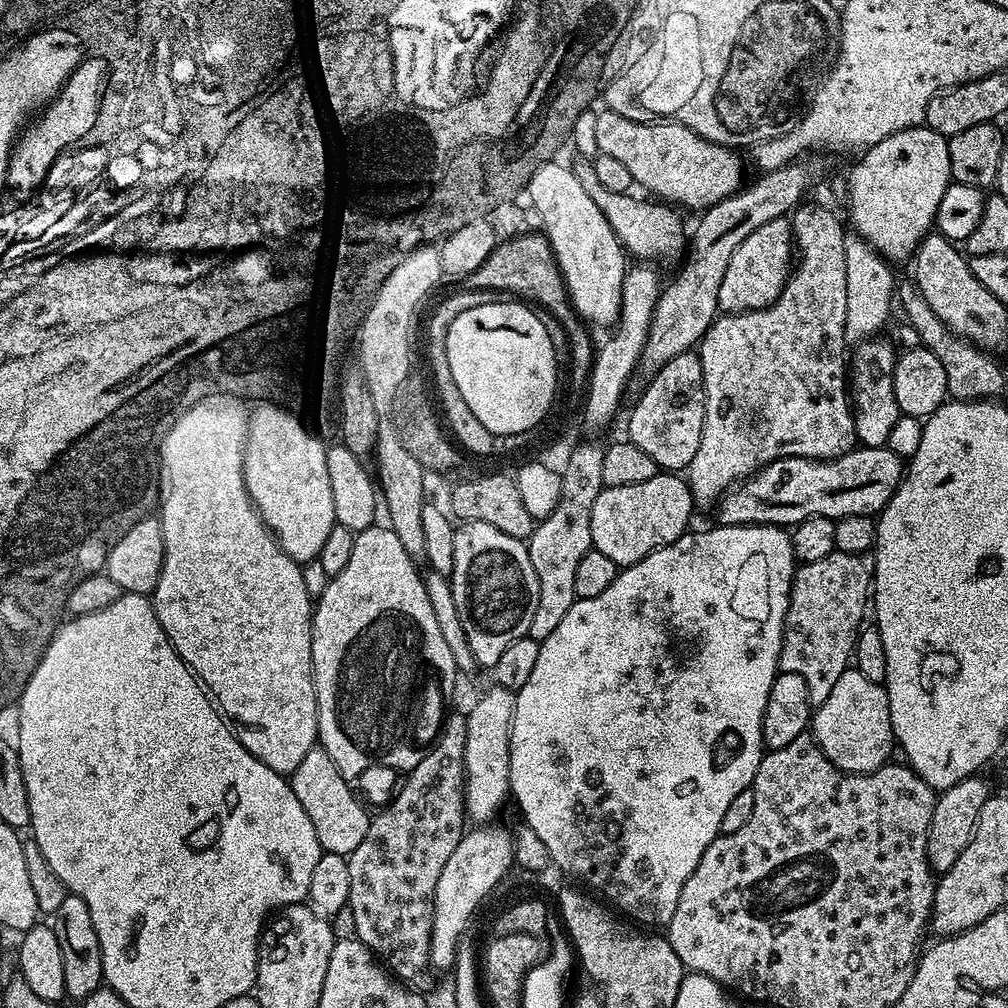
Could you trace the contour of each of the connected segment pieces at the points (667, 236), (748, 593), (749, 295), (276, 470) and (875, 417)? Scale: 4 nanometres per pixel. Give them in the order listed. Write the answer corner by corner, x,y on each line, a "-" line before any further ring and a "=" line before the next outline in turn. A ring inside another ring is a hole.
580,162
574,168
576,177
582,182
586,194
594,198
598,210
604,212
605,218
610,222
614,234
624,245
624,251
629,257
637,256
635,259
640,262
657,262
656,260
679,261
686,252
686,228
680,221
680,216
675,207
667,206
662,202
648,200
635,200
628,192
611,192
598,182
591,163
=
721,524
712,526
709,532
694,532
678,537
670,546
654,550
637,564
621,567
614,582
610,582
610,586
602,590
598,598
576,599
574,606
570,606
570,611
562,617
562,622
558,622
554,634
540,641
538,663
534,665
526,686
515,692
508,790
511,799
516,799
524,815
523,823
534,830
534,834
538,834
553,865
557,864
566,875
581,880
576,882
599,894
617,913
640,926
666,926
670,918
674,918
678,894
682,894
686,878
690,878
698,862
702,862
706,846
710,846
710,842
721,835
722,817
730,807
730,802
734,802
734,797
742,794
742,790
751,788
758,774
758,766
766,751
762,722
770,690
778,675
788,619
788,599
792,593
792,578
798,567
791,535
775,524
-
727,732
733,732
740,739
740,749
719,768
712,761
712,755
716,752
716,743
=
787,219
766,222
766,226
758,226
738,250
734,250
734,258
730,258
730,266
726,266
726,274
722,277
722,287
718,290
718,309
721,313
747,312
750,308
770,306
782,294
784,283
788,280
790,269
794,264
794,237
792,226
=
264,402
259,406
251,409
248,418
248,435
244,438
244,485
248,487
248,497
251,498
252,503
256,506
256,511
260,513
261,520
268,526
268,531
276,537
280,547
283,548
284,553
297,562
307,562
309,560
317,559
322,550
322,545
325,544
327,536
330,535
330,530
336,525
334,518
334,497
330,495
330,474
326,474
326,448
325,445
320,445
320,440
316,436
311,436
302,425
296,420
297,417
293,415
289,409
283,406
277,406
272,402
=
881,338
865,340
850,356
850,403
856,427
857,441
866,448
882,448
887,445
894,424
902,415
898,398
894,398
894,370
897,349
892,349

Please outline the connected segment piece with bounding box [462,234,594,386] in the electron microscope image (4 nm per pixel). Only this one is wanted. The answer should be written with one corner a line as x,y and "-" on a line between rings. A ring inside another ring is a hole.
527,234
501,239
494,251
486,258
486,262
482,262
482,266
478,266
478,270
474,270
469,276
463,277
462,284
465,289
506,291
521,301
531,302
537,309
556,318
568,336
572,380
581,386
588,384
594,359
594,344
592,346
592,336
588,333
589,325
572,305
568,288
564,284
564,276
560,273
552,243
547,236

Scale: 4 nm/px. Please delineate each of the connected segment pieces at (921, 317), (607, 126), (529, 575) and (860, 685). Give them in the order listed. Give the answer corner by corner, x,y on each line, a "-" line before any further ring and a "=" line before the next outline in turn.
901,287
898,292
899,299
904,299
904,312
908,315
907,323
918,332
921,345
929,348
934,358
942,362
942,370
946,370
949,397
953,400
990,400
1003,397
1000,395
1004,392
1004,372
996,361
999,359
993,353
984,352
969,340
964,340
951,332
942,322
942,318
938,318
938,314
934,314
934,310
926,306
919,292
908,288
=
610,111
599,113
597,120
598,126
596,126
595,135
598,140
599,154
610,154
610,158
618,158
618,162
624,163
626,170
630,170
633,181
637,185
641,184
646,191
653,192
653,194
648,193
653,197
673,202
678,206
685,204
688,208
703,210
722,202
728,196
733,196
745,183
744,164
740,161
741,153
739,151
710,142
684,124
675,122
643,124
643,119
631,120
622,114
=
486,522
461,523
454,538
454,566
450,579
454,590
454,606
458,606
462,630
466,630
470,654
474,654
481,669
491,670
510,642
518,642
528,635
534,610
538,610
538,574
534,574
528,545
518,538
510,538
510,534
502,534
502,530
494,530
494,526
486,526
=
849,666
838,683
831,688
826,702
815,705
810,721
810,735
822,754
842,772
873,772
889,763
894,745
890,702
883,684
870,682

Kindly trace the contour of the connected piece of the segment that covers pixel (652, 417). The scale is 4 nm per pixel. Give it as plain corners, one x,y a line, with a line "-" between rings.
695,351
678,354
678,358
670,358
662,370
658,370
655,376
647,381
644,393
640,396
640,401
632,408
632,413
628,416
627,439
638,450
650,454
654,458
657,469
660,470
684,470
688,463
694,458
694,453
698,450
698,442
702,442
702,422
706,414
704,405
704,383
702,382
702,362

